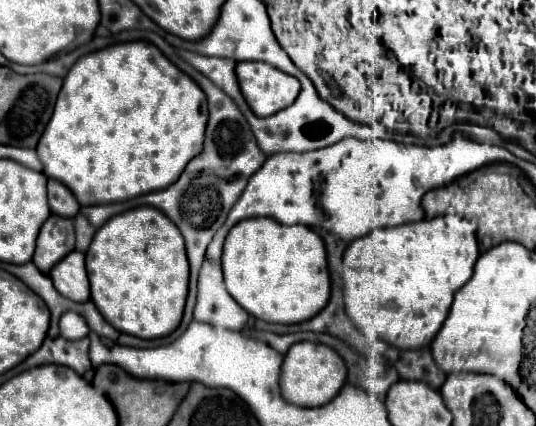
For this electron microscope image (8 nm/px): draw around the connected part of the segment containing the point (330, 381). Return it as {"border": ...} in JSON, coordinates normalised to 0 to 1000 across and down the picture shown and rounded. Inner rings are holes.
{"border":[[[571,800],[549,805],[537,819],[526,866],[522,866],[526,932],[537,946],[556,951],[556,955],[590,955],[590,951],[612,946],[634,918],[642,894],[646,894],[642,847],[616,815],[593,810],[593,805],[571,805]]]}

